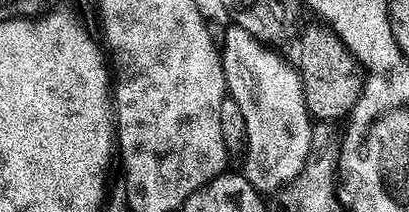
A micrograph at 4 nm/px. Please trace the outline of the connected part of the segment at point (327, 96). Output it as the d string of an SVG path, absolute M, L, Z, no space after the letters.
M304 25L297 38L297 43L299 42L297 69L303 82L307 110L315 120L346 119L362 95L364 75L361 73L359 62L350 53L347 45L335 35L334 30L326 25L320 25L307 27Z

